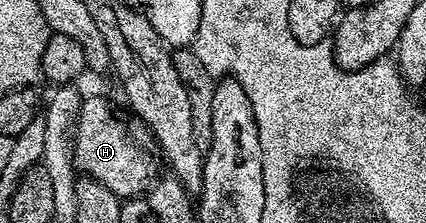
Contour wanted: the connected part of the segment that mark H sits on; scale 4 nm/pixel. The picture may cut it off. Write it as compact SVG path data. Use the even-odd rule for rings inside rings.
M91 96L82 101L79 118L75 121L71 156L75 167L82 175L92 176L105 190L113 190L121 198L135 198L139 192L156 179L157 173L151 165L151 156L135 145L125 125L103 96Z

